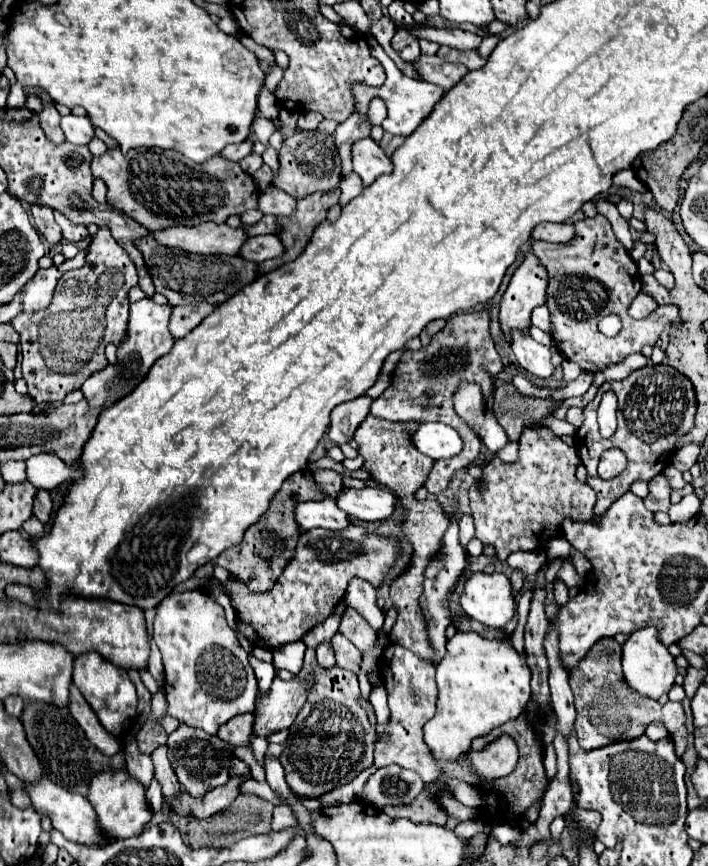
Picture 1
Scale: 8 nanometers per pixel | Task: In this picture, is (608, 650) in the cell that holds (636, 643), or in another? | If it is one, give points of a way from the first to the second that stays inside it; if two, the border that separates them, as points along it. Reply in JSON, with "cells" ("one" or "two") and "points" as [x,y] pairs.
{"cells":"two","points":[[621,646],[622,675],[627,686],[641,694],[641,696],[658,700]]}

